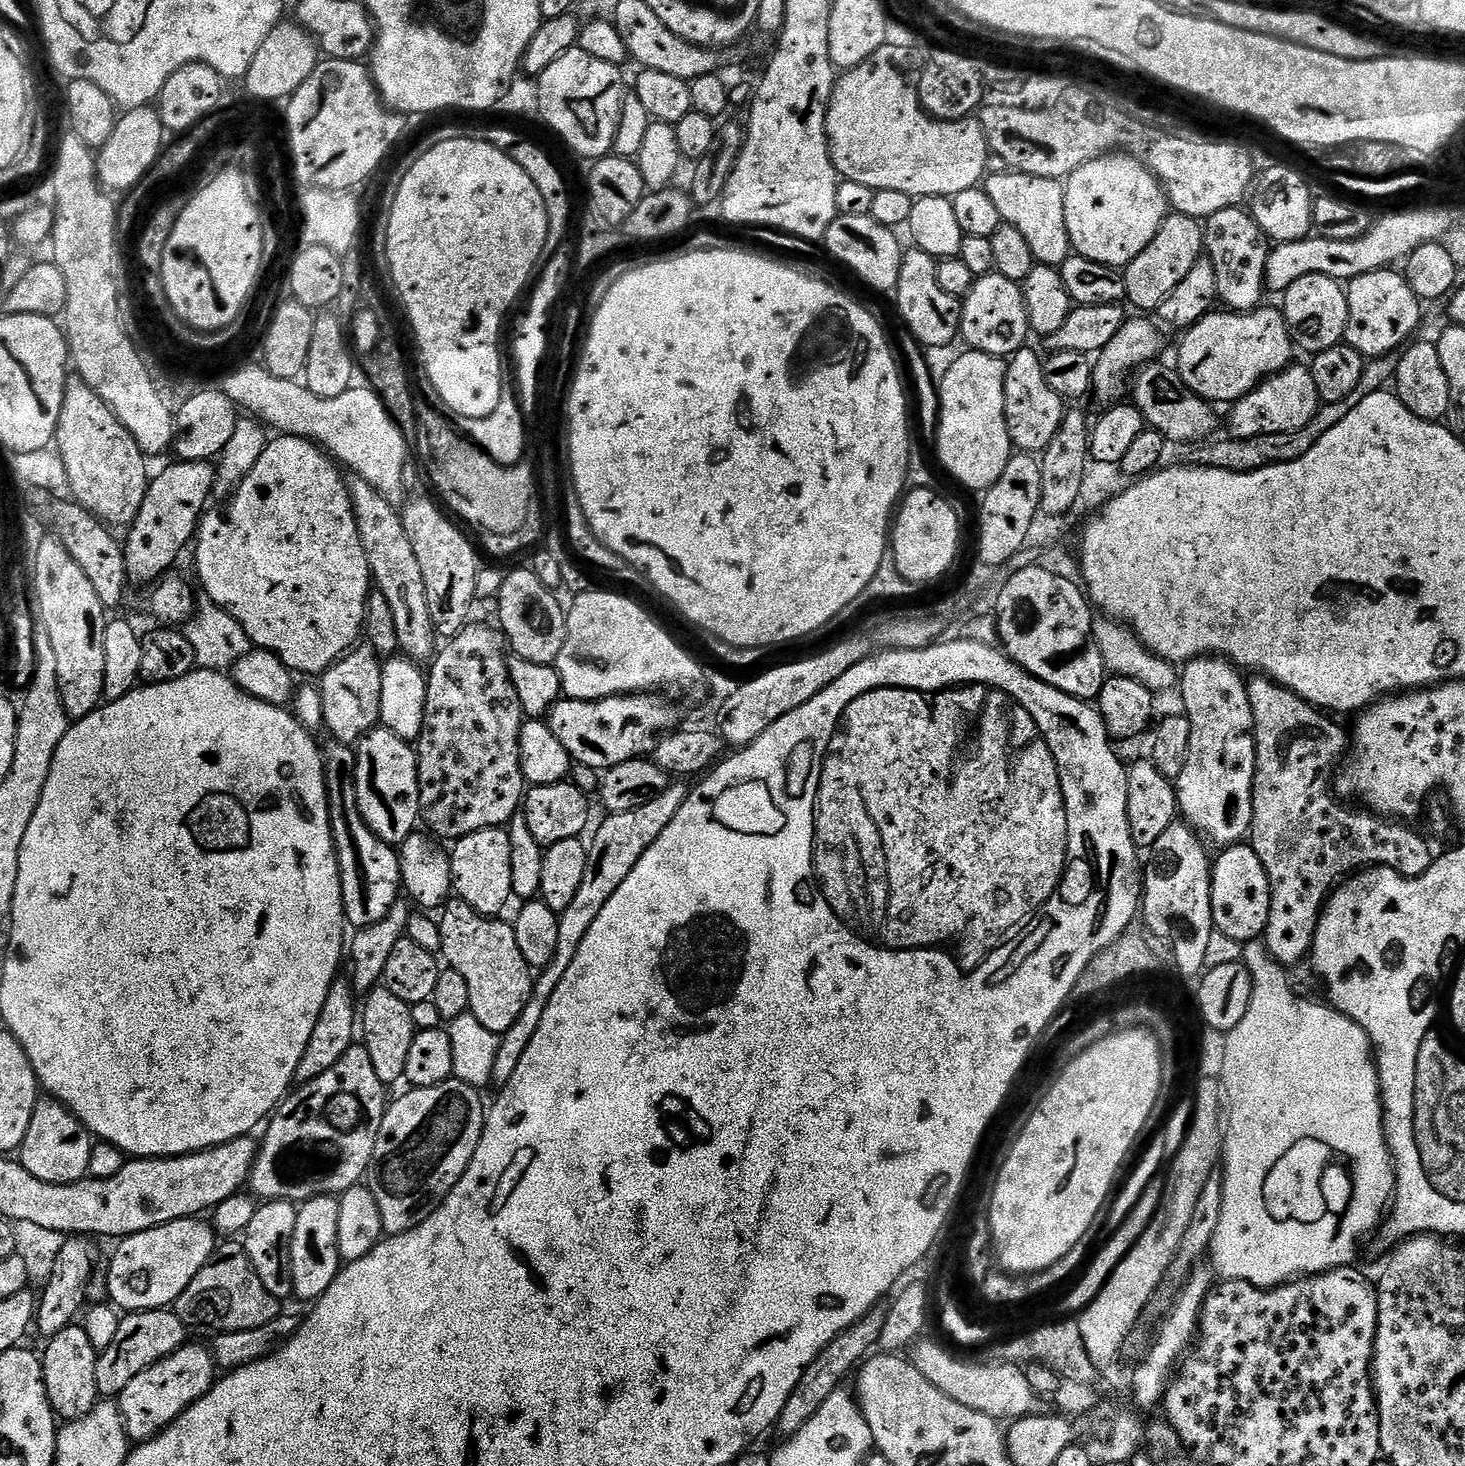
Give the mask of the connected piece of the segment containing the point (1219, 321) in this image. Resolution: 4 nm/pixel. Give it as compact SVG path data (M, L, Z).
M1261 306L1250 312L1220 311L1209 312L1183 333L1184 341L1174 367L1191 392L1213 405L1228 406L1252 392L1265 378L1289 367L1294 360L1294 345L1279 307Z

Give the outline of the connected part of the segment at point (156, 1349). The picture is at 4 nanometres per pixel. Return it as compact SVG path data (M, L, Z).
M175 1311L133 1312L125 1315L118 1326L118 1334L106 1350L96 1358L96 1391L101 1397L116 1398L142 1370L154 1366L170 1354L183 1348L189 1339L189 1329L176 1317Z

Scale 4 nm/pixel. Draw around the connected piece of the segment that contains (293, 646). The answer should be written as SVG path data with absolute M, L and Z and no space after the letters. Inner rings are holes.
M280 434L275 438L277 440L272 438L267 441L264 453L254 463L254 468L246 474L245 480L238 485L230 499L219 506L209 507L200 517L194 537L196 572L200 575L200 584L204 587L205 594L208 595L205 597L216 607L223 608L232 615L255 647L273 652L285 666L292 669L293 673L316 672L316 674L323 674L345 653L351 652L357 641L361 639L368 594L374 588L373 578L370 566L367 564L366 552L363 550L362 541L359 538L355 510L352 508L348 485L345 477L340 477L341 469L334 463L333 457L324 448L317 446L313 441L304 439L303 436Z

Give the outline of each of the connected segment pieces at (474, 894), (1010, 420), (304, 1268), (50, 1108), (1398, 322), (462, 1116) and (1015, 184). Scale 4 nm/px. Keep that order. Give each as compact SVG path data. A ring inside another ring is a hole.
M487 828L466 834L450 848L455 895L483 916L499 917L513 899L510 882L510 838L504 828Z
M1025 346L1007 361L1004 373L1004 413L1013 449L1024 454L1040 454L1050 446L1066 411L1064 397L1054 394L1046 382L1042 356Z
M315 1196L303 1201L296 1209L294 1238L290 1246L290 1270L292 1271L292 1296L295 1299L315 1302L326 1290L330 1282L339 1274L342 1261L338 1254L338 1206L334 1196Z
M51 1098L37 1099L34 1118L30 1118L30 1130L18 1149L20 1165L34 1178L51 1184L73 1184L88 1176L90 1150L94 1137L84 1123L60 1101Z
M1381 270L1347 281L1348 321L1343 343L1366 358L1388 358L1403 349L1417 335L1422 323L1422 302L1396 270Z
M449 1078L438 1086L409 1087L407 1091L384 1109L366 1177L388 1236L421 1224L450 1194L478 1150L486 1119L481 1093L462 1080Z
M1009 170L989 175L983 181L982 187L986 194L990 194L1001 221L1014 226L1014 230L1025 236L1036 263L1059 268L1073 255L1070 234L1066 230L1066 202L1064 184L1061 181Z

